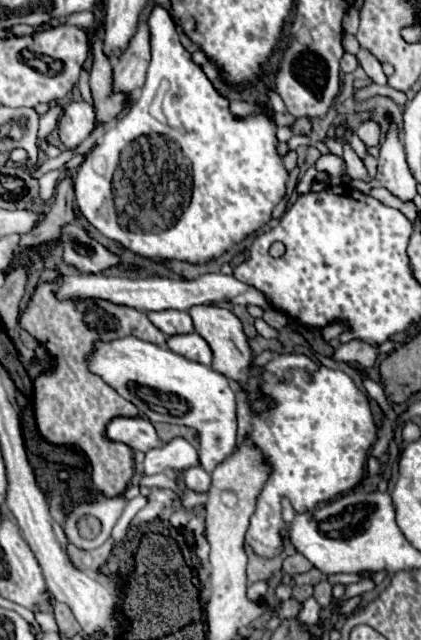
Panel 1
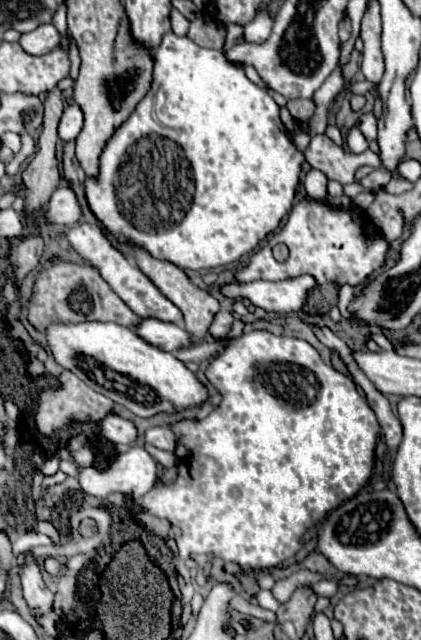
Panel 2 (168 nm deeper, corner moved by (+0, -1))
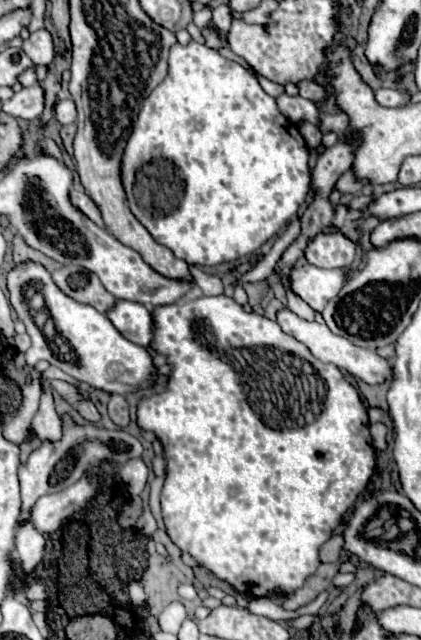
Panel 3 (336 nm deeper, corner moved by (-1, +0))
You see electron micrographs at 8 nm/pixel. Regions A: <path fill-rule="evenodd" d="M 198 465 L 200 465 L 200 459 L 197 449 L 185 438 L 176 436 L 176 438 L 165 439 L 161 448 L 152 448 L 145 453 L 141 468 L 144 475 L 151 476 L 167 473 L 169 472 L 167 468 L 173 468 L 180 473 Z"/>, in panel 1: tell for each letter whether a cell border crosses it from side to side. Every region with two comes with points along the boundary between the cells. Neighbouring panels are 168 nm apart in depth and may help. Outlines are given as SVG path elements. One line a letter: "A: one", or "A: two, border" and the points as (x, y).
A: one

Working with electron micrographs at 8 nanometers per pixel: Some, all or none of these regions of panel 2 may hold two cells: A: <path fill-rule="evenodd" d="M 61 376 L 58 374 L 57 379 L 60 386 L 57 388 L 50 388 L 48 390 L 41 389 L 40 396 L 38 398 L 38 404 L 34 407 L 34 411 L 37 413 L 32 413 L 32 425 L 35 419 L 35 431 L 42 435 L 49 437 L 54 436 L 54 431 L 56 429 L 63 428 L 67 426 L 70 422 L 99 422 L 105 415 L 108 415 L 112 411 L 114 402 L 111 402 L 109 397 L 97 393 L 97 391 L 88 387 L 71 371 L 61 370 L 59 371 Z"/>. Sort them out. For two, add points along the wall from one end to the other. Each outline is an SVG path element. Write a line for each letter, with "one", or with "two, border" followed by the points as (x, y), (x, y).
A: one

